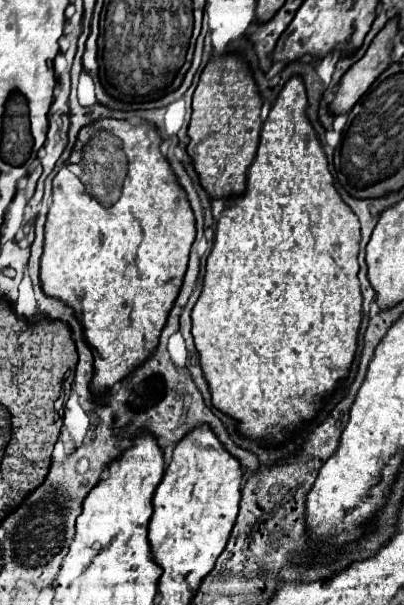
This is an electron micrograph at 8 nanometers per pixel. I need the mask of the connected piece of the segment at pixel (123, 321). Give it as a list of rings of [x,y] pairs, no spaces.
[[[119,121],[119,141],[127,151],[127,179],[123,195],[113,207],[103,207],[85,191],[85,185],[63,167],[53,179],[53,203],[45,225],[45,249],[41,255],[41,287],[47,297],[55,297],[75,311],[83,325],[83,335],[93,349],[95,375],[91,393],[101,399],[109,389],[125,379],[137,365],[143,365],[159,345],[159,335],[167,315],[179,295],[183,275],[189,263],[189,249],[195,241],[195,217],[185,191],[177,183],[167,159],[161,155],[161,137],[149,123],[131,125]]]

